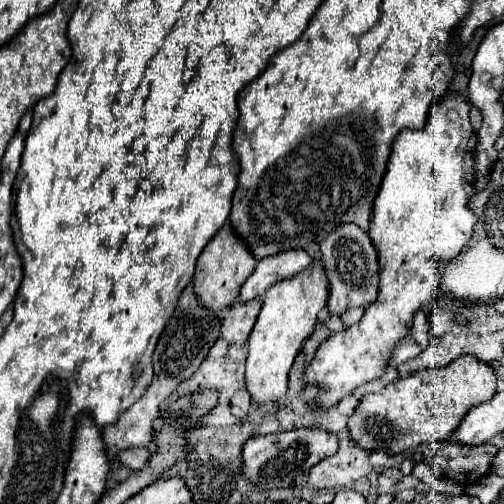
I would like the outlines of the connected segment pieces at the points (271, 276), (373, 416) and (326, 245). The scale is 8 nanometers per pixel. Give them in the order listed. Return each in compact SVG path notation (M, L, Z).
M290 250L286 254L276 254L258 262L256 270L240 290L240 300L248 302L252 298L262 298L270 286L286 278L298 276L310 264L312 264L312 256L306 250Z
M460 356L444 368L418 370L380 392L366 394L348 420L350 436L364 450L386 450L390 456L428 442L446 442L470 408L490 402L496 392L494 370L474 356Z
M354 222L336 226L322 242L322 264L328 276L328 310L342 314L352 306L366 306L378 292L378 256L368 238L368 232Z

